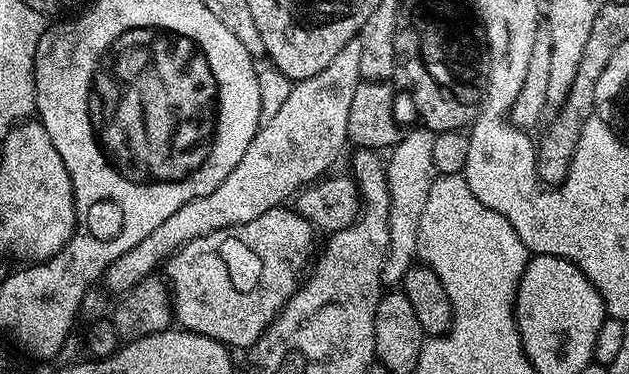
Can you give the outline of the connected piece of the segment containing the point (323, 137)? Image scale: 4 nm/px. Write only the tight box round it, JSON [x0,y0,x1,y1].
[105,39,361,295]

